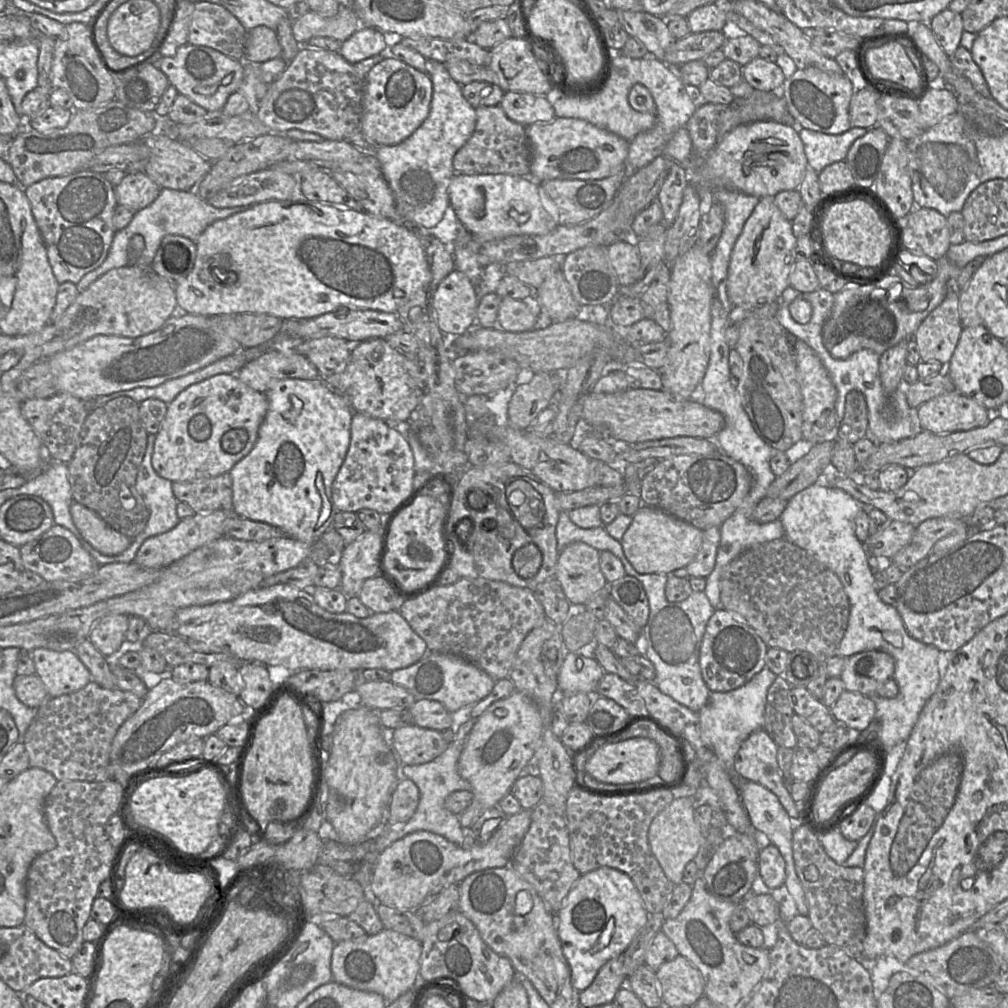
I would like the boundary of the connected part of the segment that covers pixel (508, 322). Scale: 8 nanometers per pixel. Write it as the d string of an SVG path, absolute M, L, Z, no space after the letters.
M501 298L498 310L500 328L507 332L526 332L535 328L537 316L522 300Z

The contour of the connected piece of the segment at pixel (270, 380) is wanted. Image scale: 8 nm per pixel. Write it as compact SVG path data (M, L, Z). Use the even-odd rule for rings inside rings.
M275 346L247 362L237 377L250 388L266 393L281 380L319 378L317 368L292 346Z

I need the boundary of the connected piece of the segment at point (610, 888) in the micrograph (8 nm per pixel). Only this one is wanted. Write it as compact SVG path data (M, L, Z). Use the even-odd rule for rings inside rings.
M603 866L582 874L567 894L556 914L556 927L563 955L570 967L573 988L581 992L593 982L599 969L610 959L622 957L648 920L648 912L630 877L615 868Z

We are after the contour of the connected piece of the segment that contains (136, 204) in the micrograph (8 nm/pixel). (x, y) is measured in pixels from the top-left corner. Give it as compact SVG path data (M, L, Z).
M129 172L114 187L117 204L132 211L149 206L160 194L160 188L145 172Z

